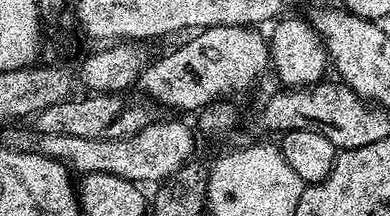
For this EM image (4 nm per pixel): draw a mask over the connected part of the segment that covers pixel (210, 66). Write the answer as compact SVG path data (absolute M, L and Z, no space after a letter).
M219 25L201 29L185 43L181 49L168 53L152 65L149 64L140 74L139 88L144 88L157 106L165 105L168 109L196 109L202 111L213 101L231 98L231 93L244 93L264 72L270 69L270 45L260 34L261 30L246 25Z

